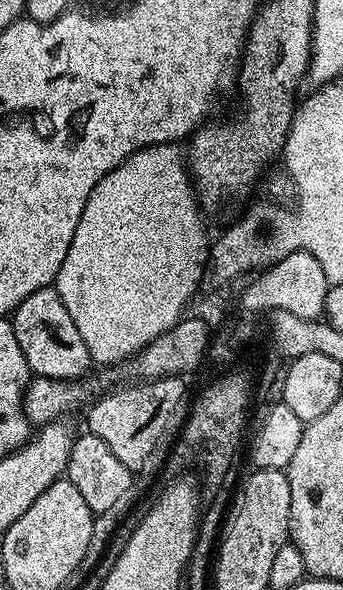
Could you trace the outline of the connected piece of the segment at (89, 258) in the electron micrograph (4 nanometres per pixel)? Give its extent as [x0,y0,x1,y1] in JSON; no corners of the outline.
[55,142,210,366]

